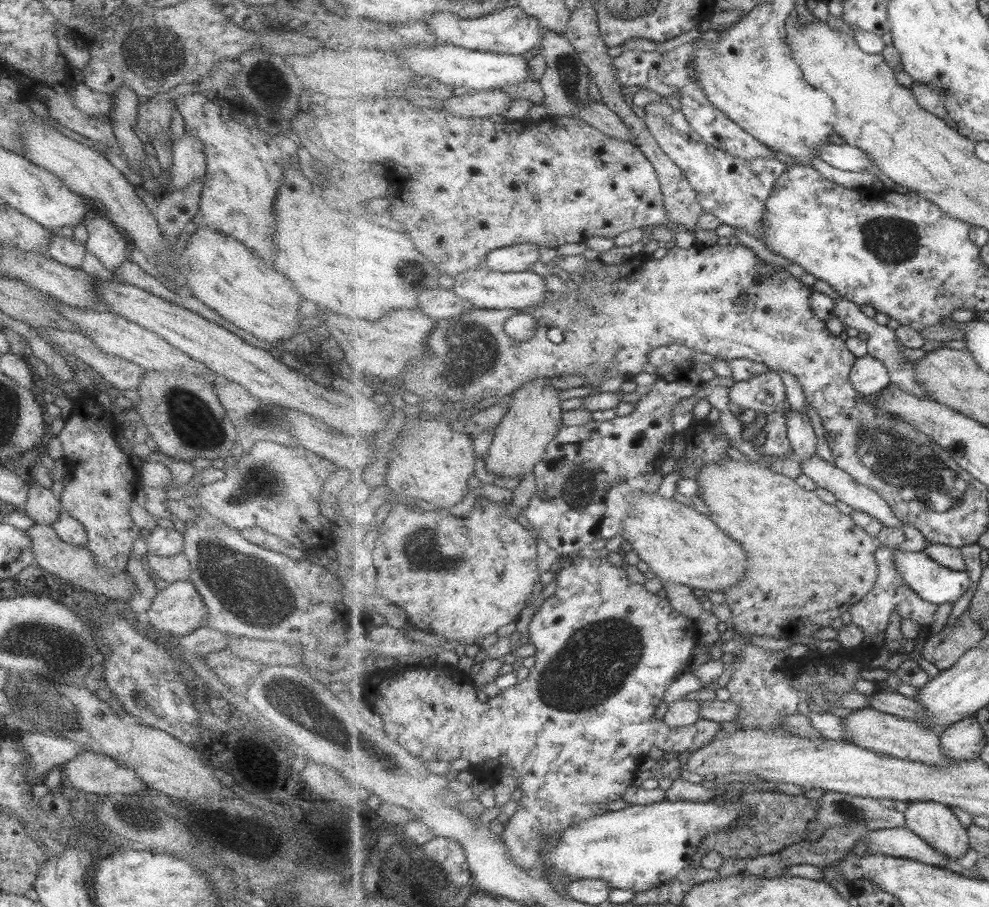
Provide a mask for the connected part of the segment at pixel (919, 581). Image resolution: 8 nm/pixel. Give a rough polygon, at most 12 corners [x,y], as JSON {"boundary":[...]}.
{"boundary":[[900,547],[903,582],[927,602],[955,602],[971,588],[966,571]]}

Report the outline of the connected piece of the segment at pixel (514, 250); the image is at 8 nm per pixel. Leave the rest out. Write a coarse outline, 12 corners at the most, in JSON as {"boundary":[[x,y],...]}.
{"boundary":[[537,244],[491,251],[484,266],[518,273],[539,262]]}

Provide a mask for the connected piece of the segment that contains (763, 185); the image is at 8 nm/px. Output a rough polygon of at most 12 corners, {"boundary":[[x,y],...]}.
{"boundary":[[663,97],[648,129],[703,211],[762,240],[777,159],[715,148]]}

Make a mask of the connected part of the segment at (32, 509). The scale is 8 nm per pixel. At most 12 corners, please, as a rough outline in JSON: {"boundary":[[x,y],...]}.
{"boundary":[[35,482],[22,509],[34,524],[51,524],[62,510],[51,491]]}

